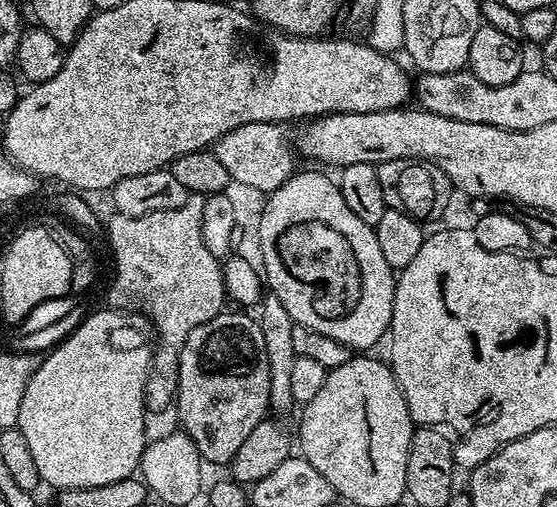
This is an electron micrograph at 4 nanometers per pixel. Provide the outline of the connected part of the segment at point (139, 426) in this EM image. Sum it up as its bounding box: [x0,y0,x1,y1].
[17,310,154,490]

